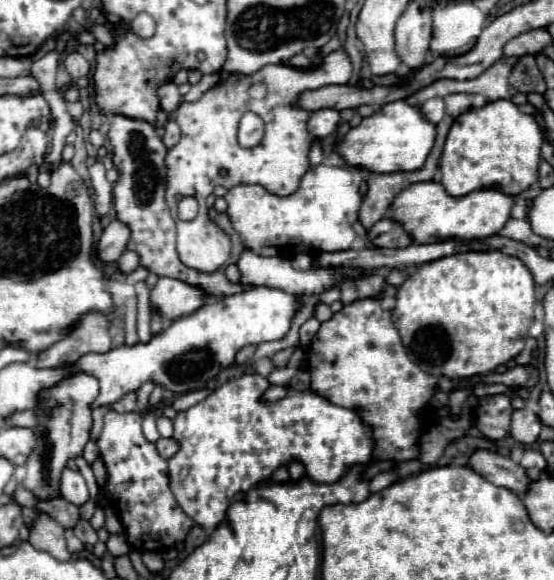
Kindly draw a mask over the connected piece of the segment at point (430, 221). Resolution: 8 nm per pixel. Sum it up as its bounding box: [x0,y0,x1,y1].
[389,181,513,245]

